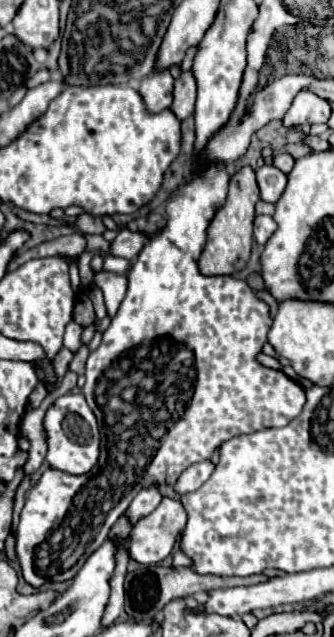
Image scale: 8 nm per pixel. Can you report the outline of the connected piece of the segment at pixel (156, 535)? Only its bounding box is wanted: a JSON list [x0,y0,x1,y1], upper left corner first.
[128,498,188,566]

